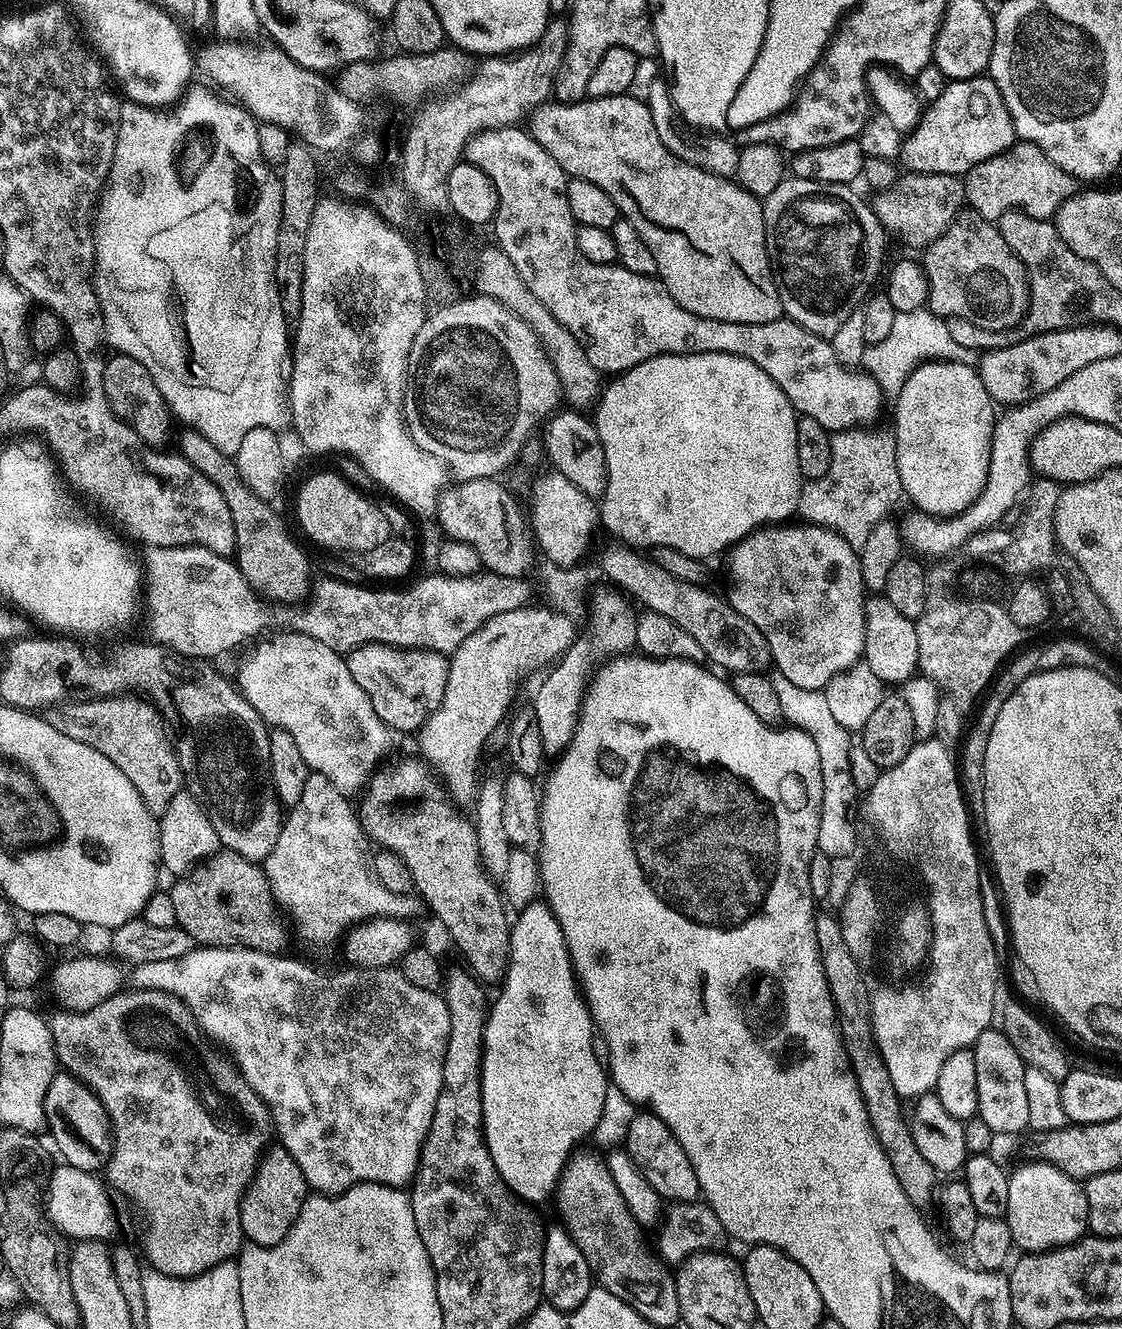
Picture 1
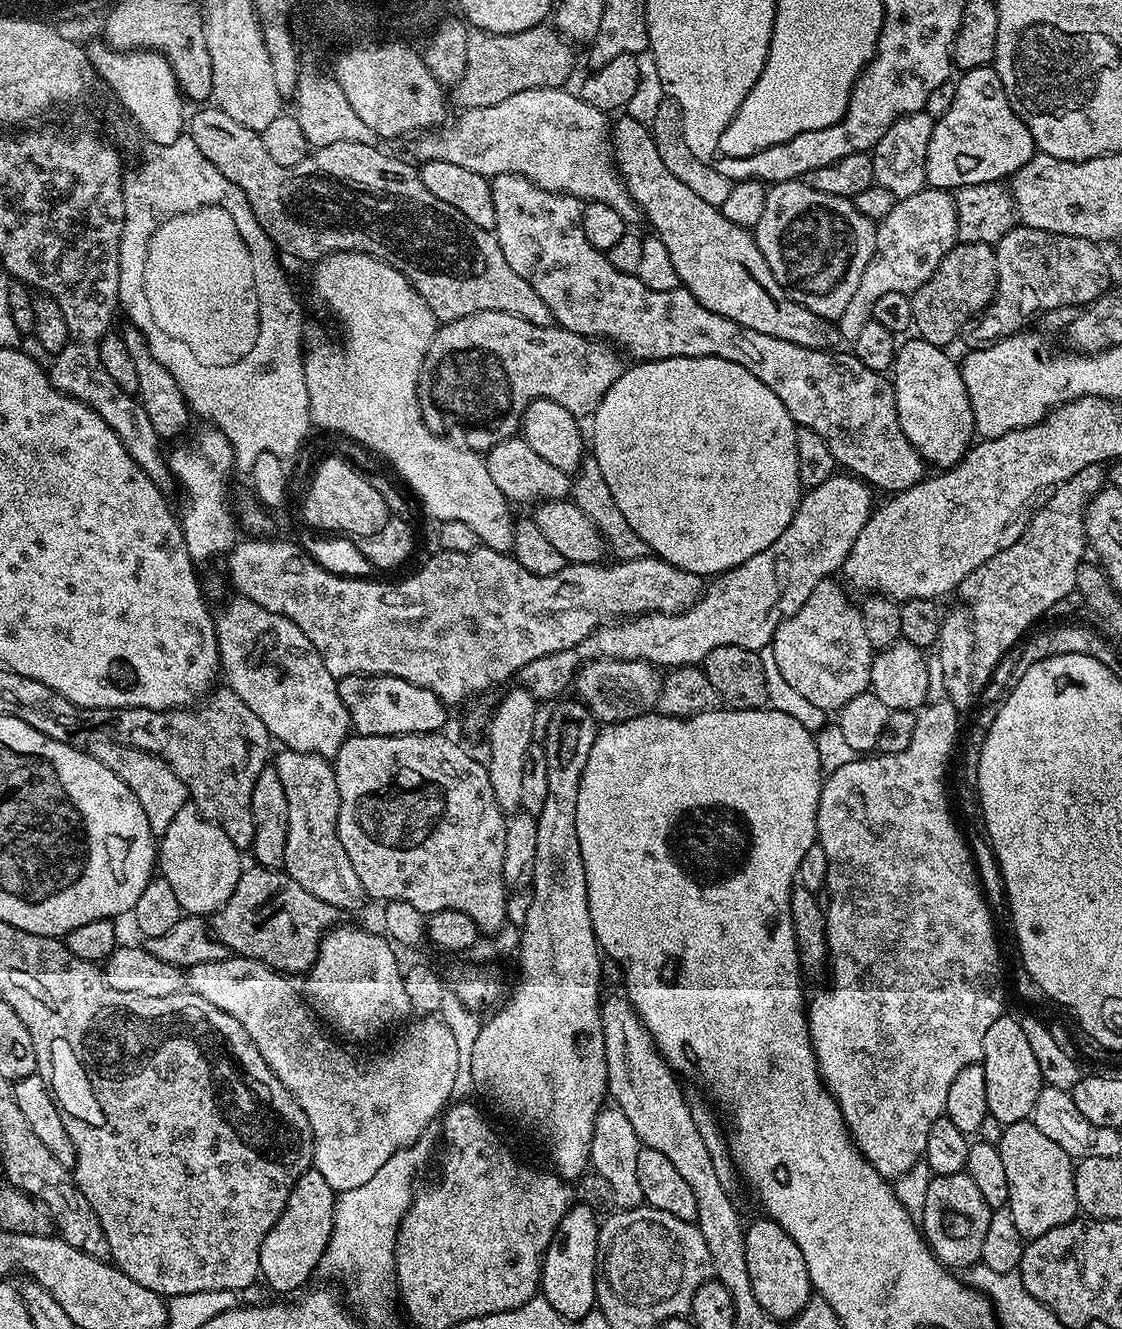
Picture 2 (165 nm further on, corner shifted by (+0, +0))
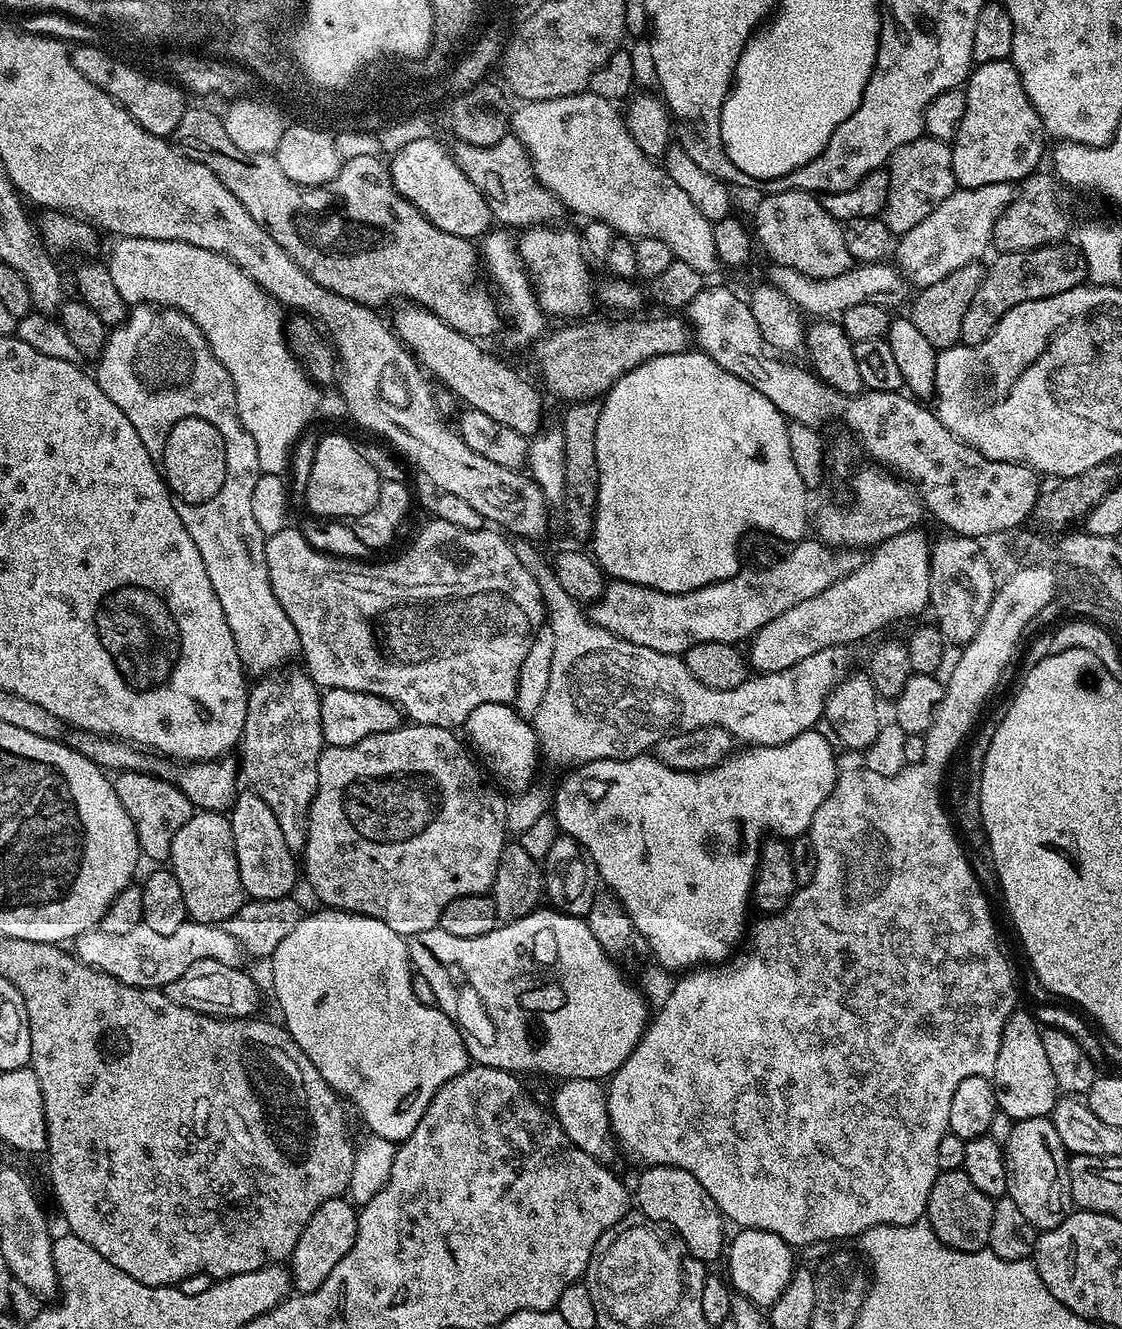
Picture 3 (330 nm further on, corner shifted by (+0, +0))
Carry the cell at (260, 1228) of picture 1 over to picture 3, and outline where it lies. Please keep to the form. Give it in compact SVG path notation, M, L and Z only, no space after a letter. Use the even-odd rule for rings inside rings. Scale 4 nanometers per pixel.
M344 1198L327 1200L314 1210L314 1218L310 1218L306 1230L302 1230L302 1238L298 1238L298 1246L294 1246L290 1257L292 1286L297 1293L318 1290L318 1286L326 1282L330 1270L350 1254L356 1237L357 1215L357 1209Z

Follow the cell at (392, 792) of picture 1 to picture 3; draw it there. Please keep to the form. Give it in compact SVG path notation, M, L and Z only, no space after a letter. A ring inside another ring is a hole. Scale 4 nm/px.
M415 722L407 726L395 728L386 734L367 736L354 746L325 747L323 754L318 758L318 790L308 811L308 829L302 853L303 879L304 876L308 879L313 894L321 900L320 904L325 909L356 912L359 915L378 919L386 922L387 926L405 938L418 934L422 930L437 927L441 923L446 906L450 906L454 898L491 893L494 874L498 870L498 858L504 849L508 832L506 826L508 800L500 797L499 787L491 788L484 781L485 773L478 767L477 761L470 755L469 749L465 747L462 740L460 745L460 740L456 737L457 733L451 728Z

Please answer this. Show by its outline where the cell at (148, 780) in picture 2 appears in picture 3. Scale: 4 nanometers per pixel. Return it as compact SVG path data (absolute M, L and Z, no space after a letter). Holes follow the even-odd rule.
M117 772L114 776L118 802L126 806L126 814L130 814L130 822L134 822L136 837L140 843L141 853L156 862L164 862L171 857L172 839L184 823L192 817L192 803L178 790L175 784L162 778L154 778L150 774L137 772Z

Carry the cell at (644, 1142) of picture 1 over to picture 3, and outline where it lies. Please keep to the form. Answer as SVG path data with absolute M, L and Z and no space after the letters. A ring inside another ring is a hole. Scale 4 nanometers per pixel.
M674 1166L644 1168L641 1173L636 1180L636 1188L634 1184L634 1204L642 1215L673 1229L694 1258L705 1262L716 1260L719 1256L721 1259L726 1252L726 1221L714 1198L706 1194L702 1182L698 1182L694 1174Z

